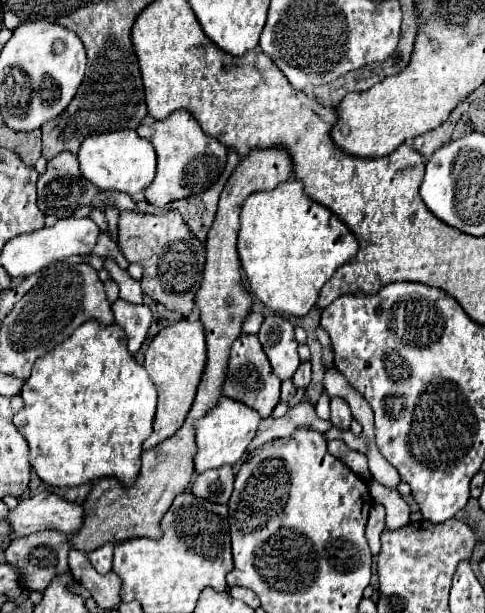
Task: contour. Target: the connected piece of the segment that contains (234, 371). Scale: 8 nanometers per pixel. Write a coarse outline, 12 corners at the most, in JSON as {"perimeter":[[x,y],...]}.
{"perimeter":[[256,335],[230,351],[222,395],[270,417],[280,379]]}

